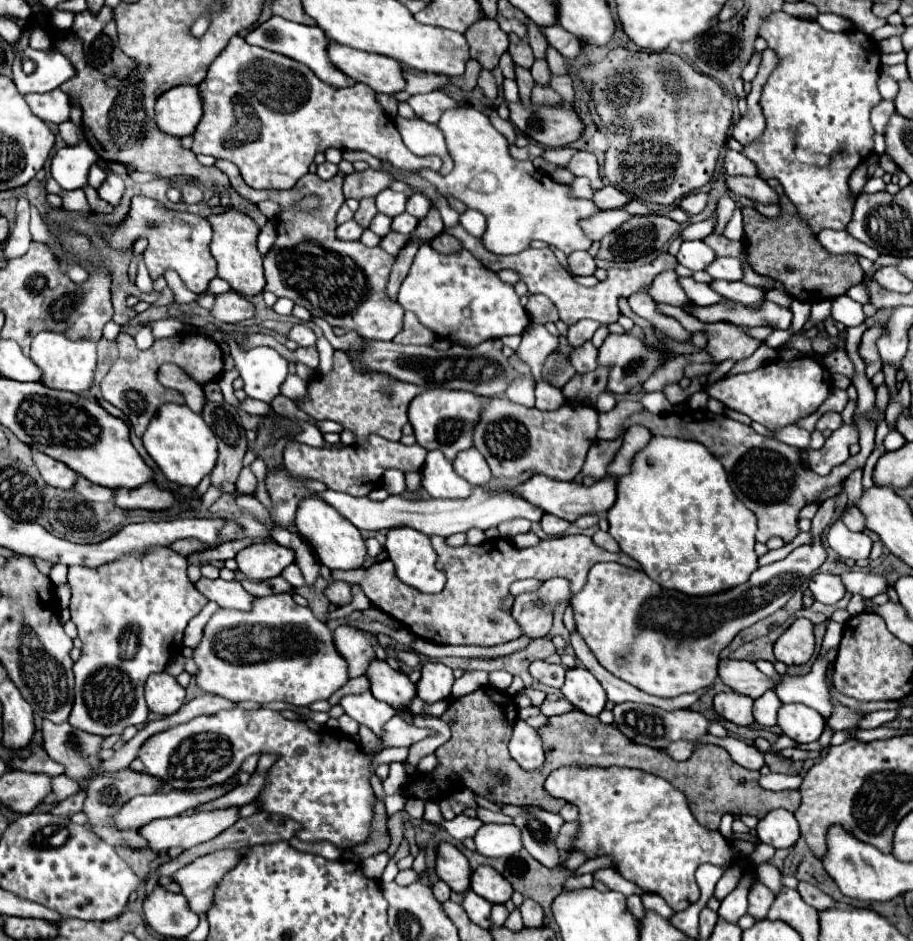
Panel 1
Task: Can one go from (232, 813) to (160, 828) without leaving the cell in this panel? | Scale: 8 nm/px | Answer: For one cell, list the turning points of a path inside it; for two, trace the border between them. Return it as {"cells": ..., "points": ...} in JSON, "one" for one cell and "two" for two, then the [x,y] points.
{"cells":"one","points":[[167,833]]}

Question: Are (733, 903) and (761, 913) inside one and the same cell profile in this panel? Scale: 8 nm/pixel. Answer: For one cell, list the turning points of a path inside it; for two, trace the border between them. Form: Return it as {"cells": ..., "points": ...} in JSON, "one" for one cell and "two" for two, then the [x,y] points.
{"cells":"two","points":[[747,913],[749,891],[752,889],[752,886],[758,882]]}

